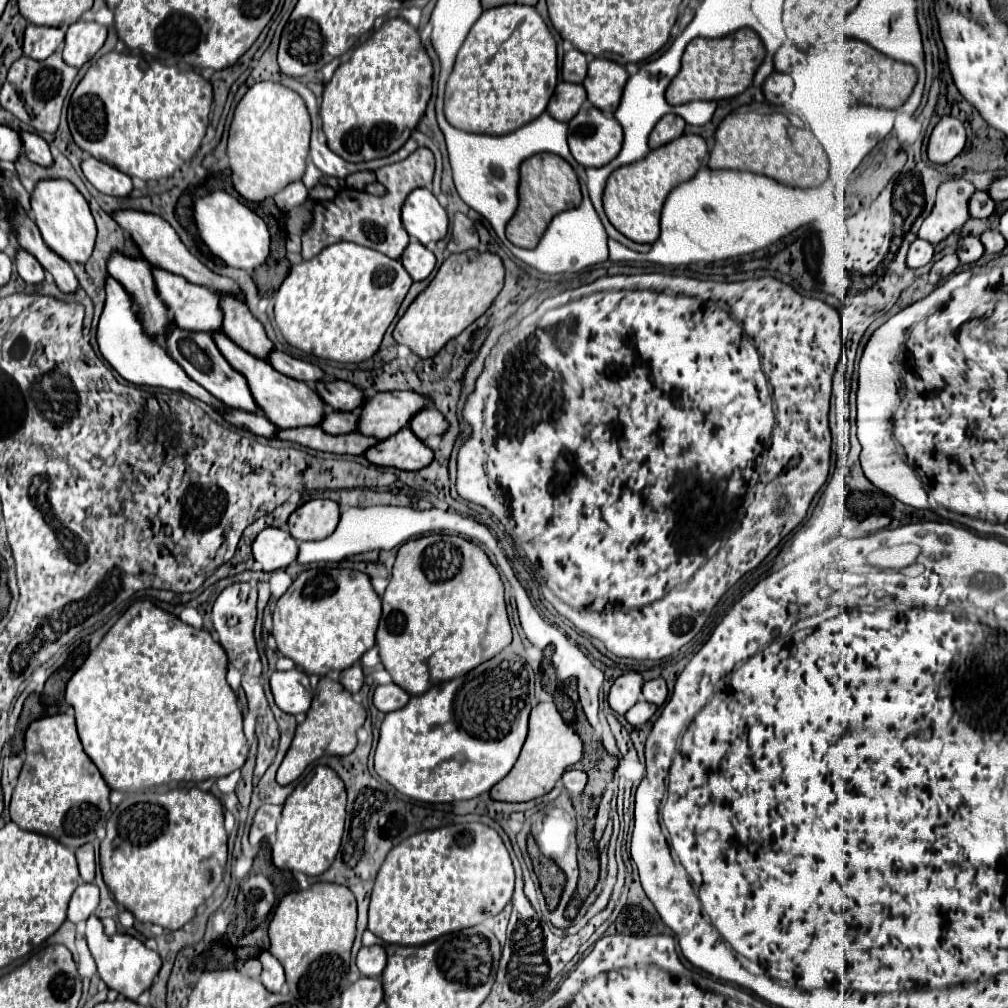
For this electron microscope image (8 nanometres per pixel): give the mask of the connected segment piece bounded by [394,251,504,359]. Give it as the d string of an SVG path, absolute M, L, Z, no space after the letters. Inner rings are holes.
M464 251L450 255L438 269L430 285L414 299L394 329L394 339L410 347L418 357L434 357L446 341L460 335L480 315L488 311L504 287L502 259L490 251Z

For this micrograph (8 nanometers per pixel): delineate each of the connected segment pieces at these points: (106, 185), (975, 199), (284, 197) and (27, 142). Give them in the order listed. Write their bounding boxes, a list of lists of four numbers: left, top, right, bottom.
[[82,157,132,197],[968,191,996,219],[274,181,308,211],[18,131,54,167]]

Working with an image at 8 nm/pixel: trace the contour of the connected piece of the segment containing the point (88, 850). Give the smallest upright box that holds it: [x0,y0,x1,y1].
[76,843,96,883]

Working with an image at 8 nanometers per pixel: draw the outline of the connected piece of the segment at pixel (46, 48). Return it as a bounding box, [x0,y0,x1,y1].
[24,25,64,59]

